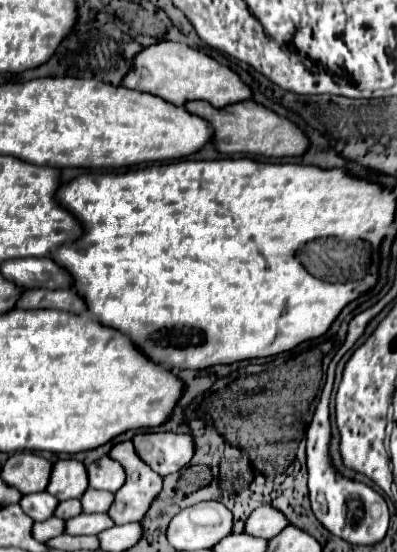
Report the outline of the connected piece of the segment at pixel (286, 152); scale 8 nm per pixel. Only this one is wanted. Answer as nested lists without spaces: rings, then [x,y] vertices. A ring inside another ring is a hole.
[[[246,100],[228,104],[224,108],[212,108],[208,102],[186,102],[184,108],[190,114],[204,118],[212,128],[212,144],[222,154],[254,154],[264,158],[286,158],[300,156],[308,148],[306,136],[286,118],[266,110],[264,106]]]

